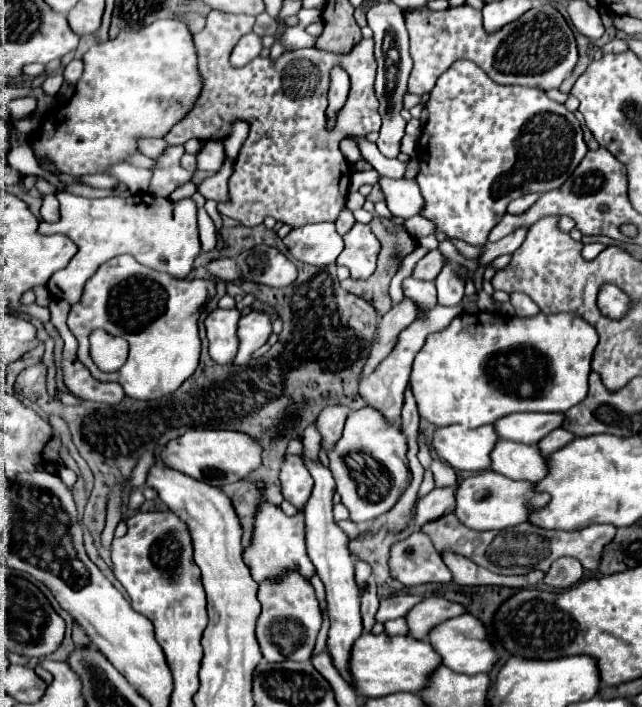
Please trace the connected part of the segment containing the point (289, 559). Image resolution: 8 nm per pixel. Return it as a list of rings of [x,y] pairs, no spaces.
[[[264,495],[256,507],[256,515],[254,515],[254,533],[252,533],[252,541],[250,545],[244,549],[242,557],[244,563],[248,565],[248,569],[252,571],[254,581],[262,581],[268,577],[278,577],[280,573],[284,573],[286,569],[296,569],[300,571],[304,577],[312,577],[314,573],[314,565],[306,555],[306,543],[304,543],[304,513],[298,511],[294,516],[288,516],[278,505],[270,503]]]

